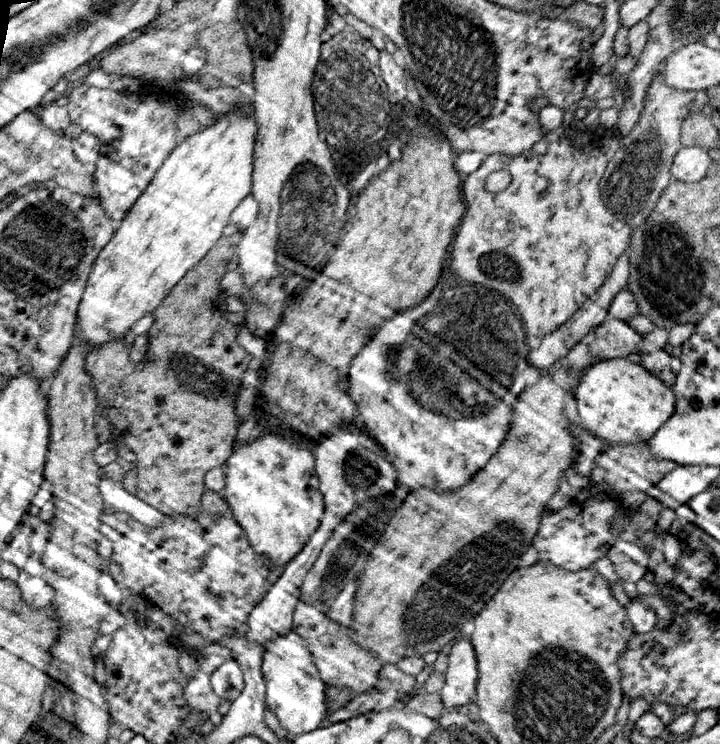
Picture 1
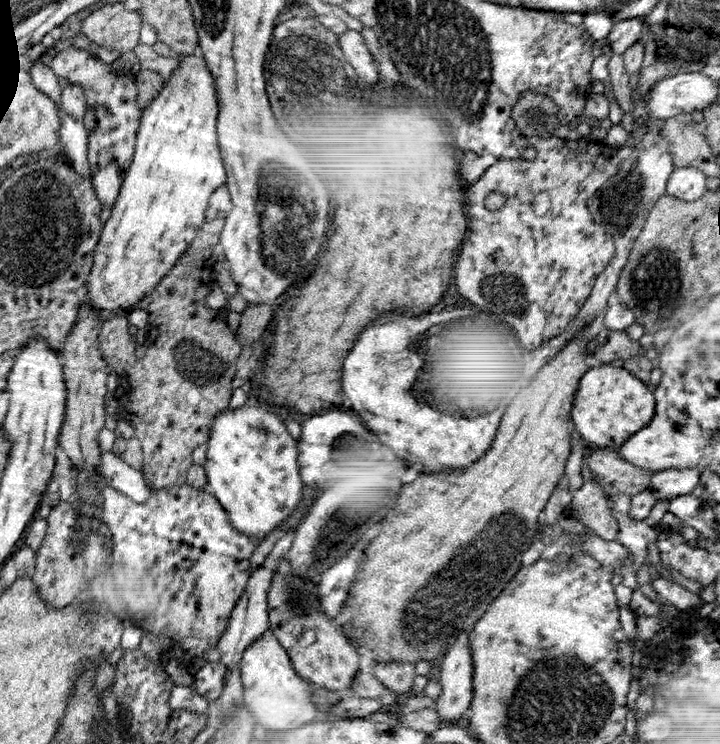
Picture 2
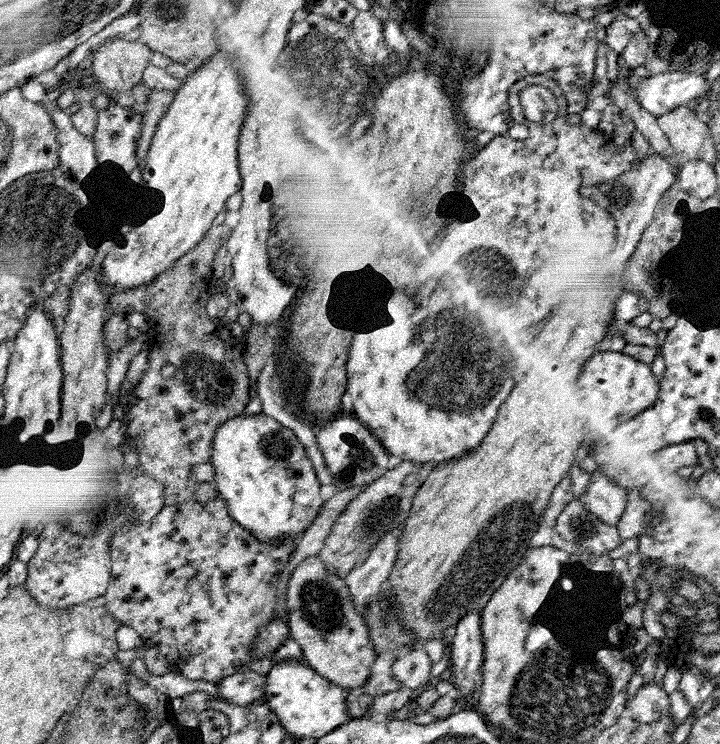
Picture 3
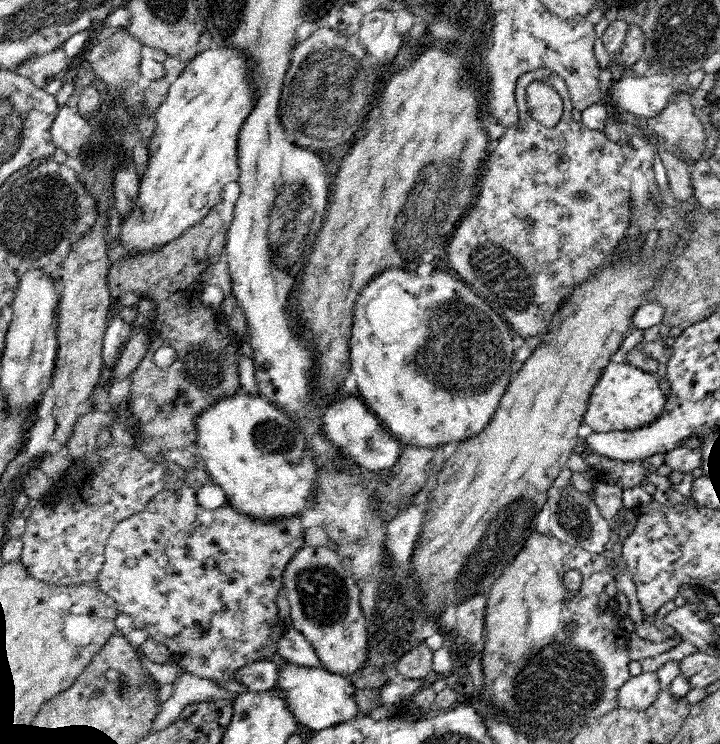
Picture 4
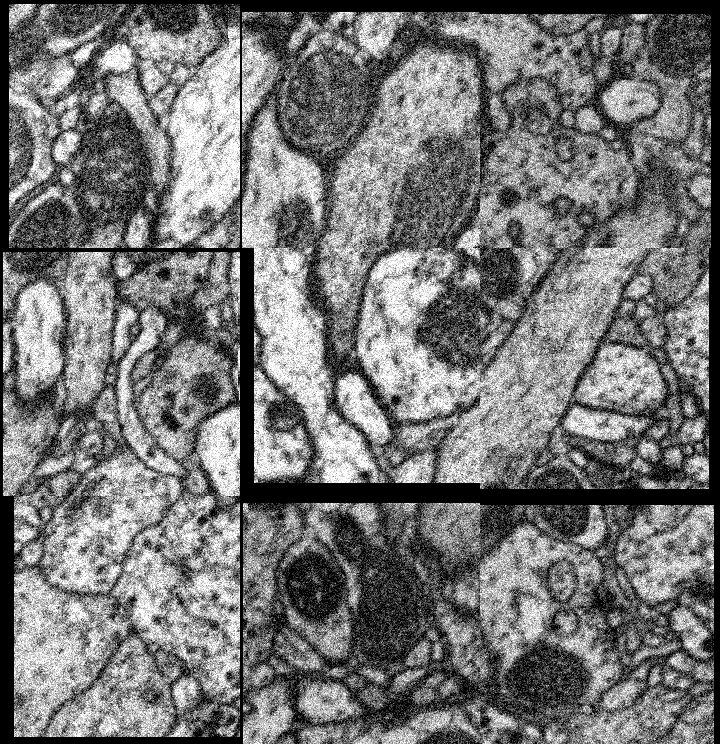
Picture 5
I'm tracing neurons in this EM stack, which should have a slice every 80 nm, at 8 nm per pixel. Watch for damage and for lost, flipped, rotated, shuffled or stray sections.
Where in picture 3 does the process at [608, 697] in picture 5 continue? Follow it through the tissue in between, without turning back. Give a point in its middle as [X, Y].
[651, 704]

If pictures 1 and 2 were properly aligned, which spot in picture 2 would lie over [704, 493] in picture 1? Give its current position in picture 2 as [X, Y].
[687, 497]

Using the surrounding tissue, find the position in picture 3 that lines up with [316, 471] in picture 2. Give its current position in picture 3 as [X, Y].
[338, 488]

